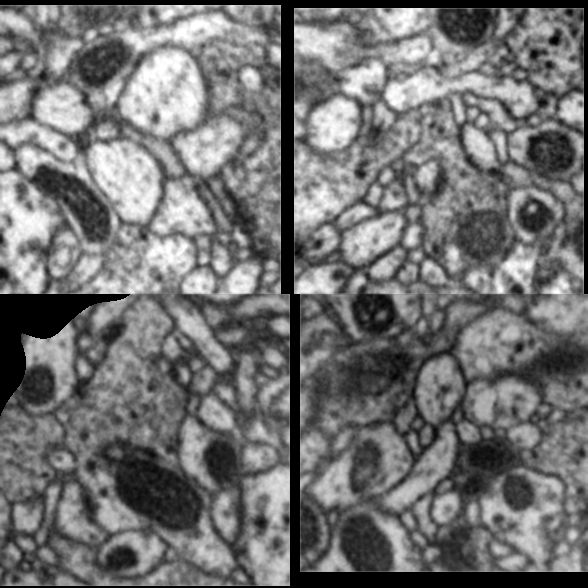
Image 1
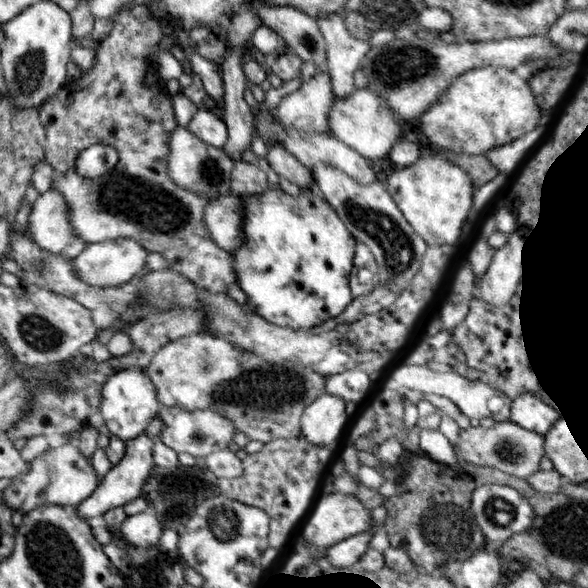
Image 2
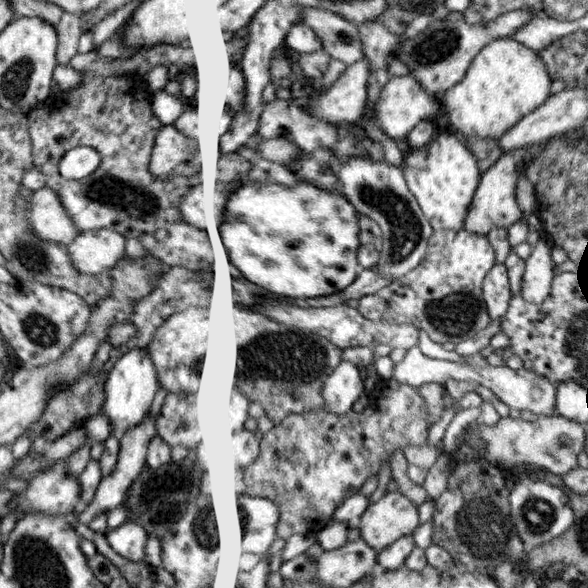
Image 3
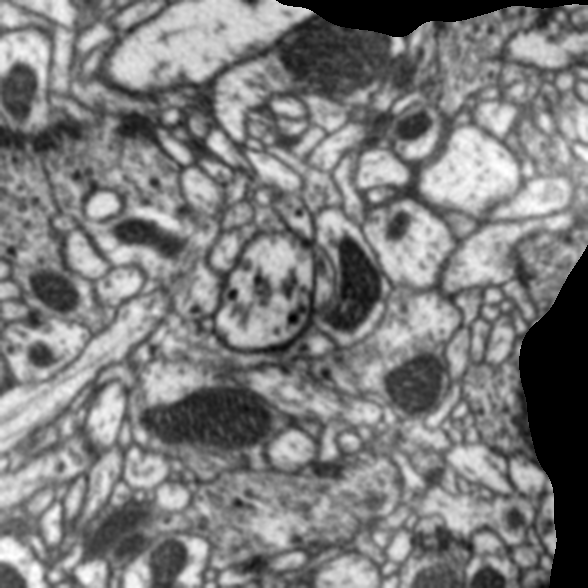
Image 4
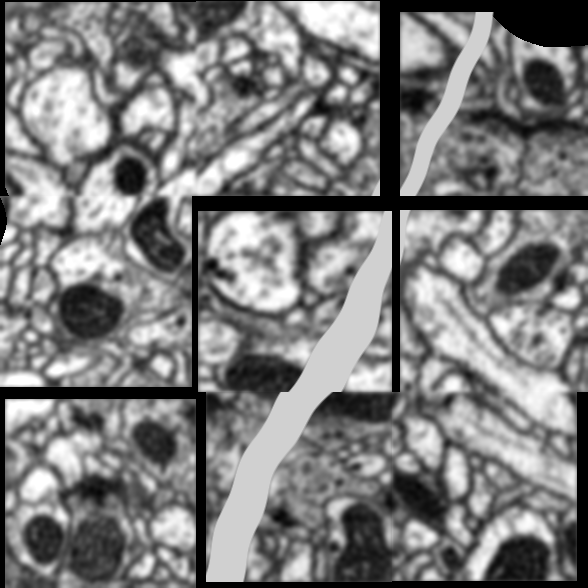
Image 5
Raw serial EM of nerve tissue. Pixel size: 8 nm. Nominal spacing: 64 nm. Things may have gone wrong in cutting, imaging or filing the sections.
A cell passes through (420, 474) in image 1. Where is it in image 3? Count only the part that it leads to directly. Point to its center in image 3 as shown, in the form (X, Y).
(134, 447)

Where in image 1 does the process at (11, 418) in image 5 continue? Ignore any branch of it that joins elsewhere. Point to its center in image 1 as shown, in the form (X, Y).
(425, 86)

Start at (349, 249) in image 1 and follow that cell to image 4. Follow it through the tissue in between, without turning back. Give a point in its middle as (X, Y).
(351, 576)

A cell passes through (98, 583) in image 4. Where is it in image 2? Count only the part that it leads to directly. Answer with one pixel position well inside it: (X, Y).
(143, 531)

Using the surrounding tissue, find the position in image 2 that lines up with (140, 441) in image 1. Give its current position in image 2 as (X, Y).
(122, 149)

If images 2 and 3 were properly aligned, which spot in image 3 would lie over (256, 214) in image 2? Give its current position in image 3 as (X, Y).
(231, 195)

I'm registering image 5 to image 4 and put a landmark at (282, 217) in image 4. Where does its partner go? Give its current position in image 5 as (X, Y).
(243, 168)

